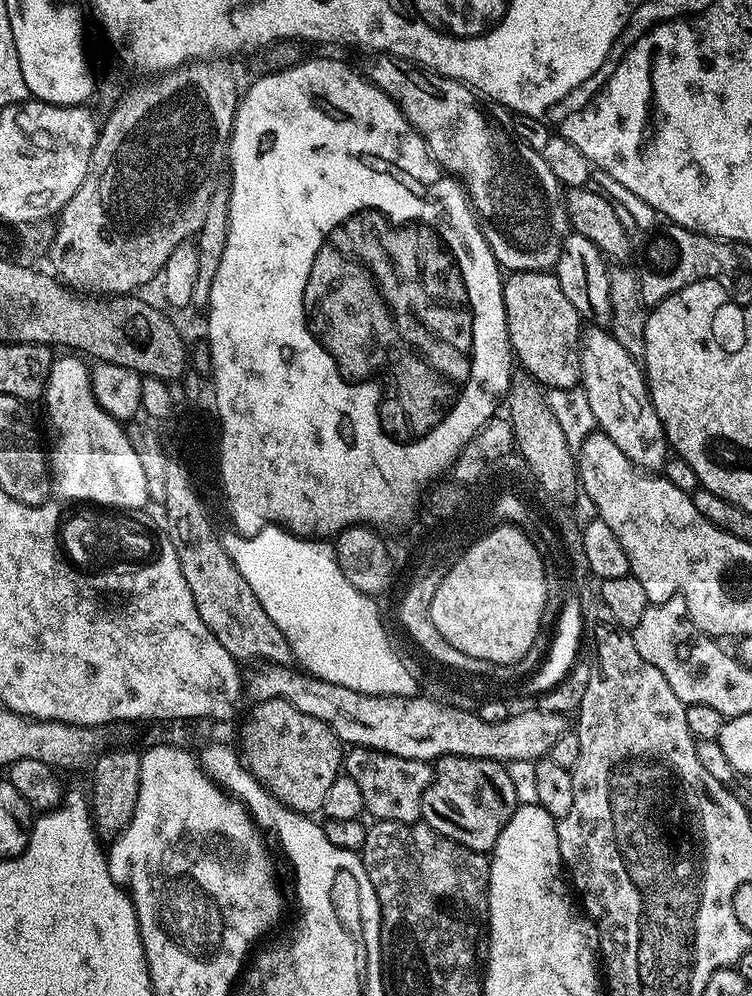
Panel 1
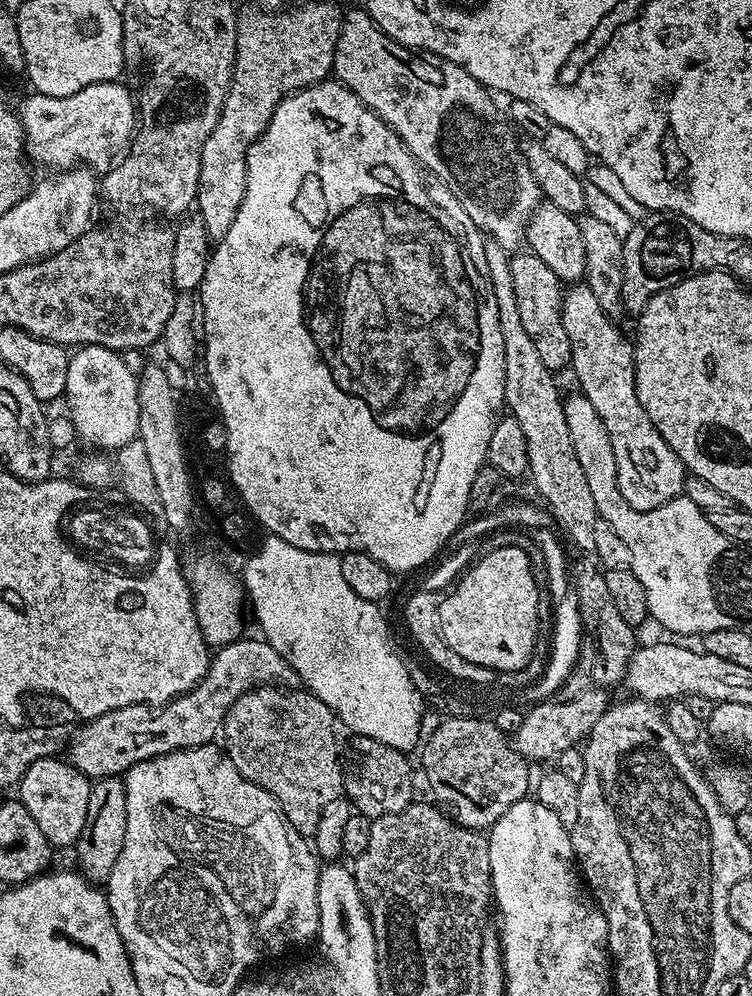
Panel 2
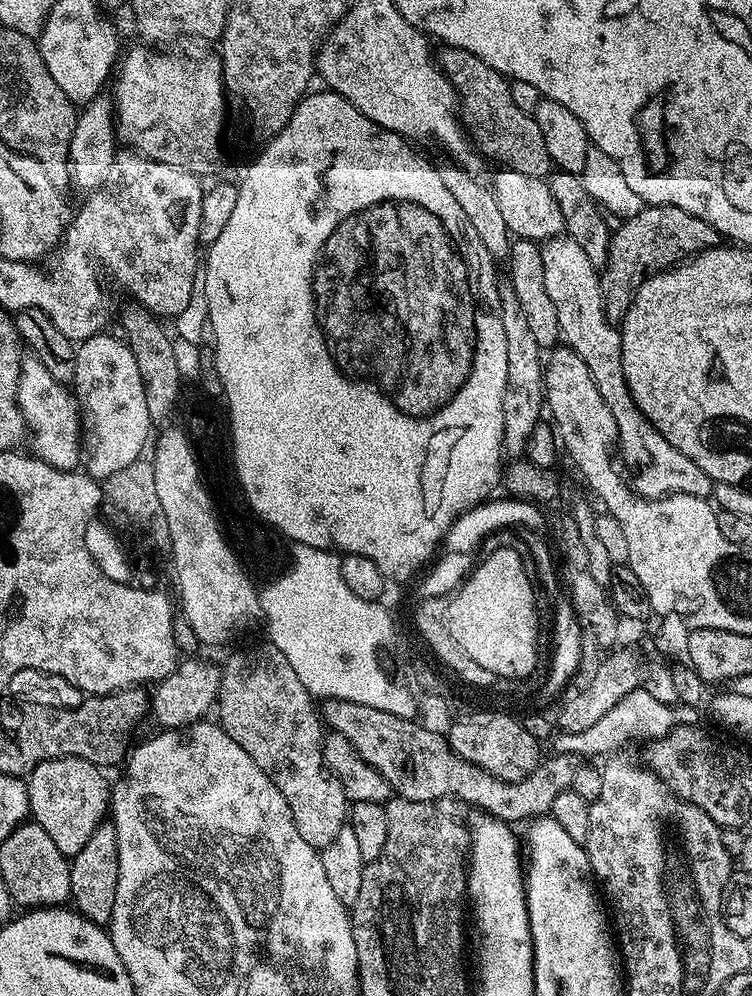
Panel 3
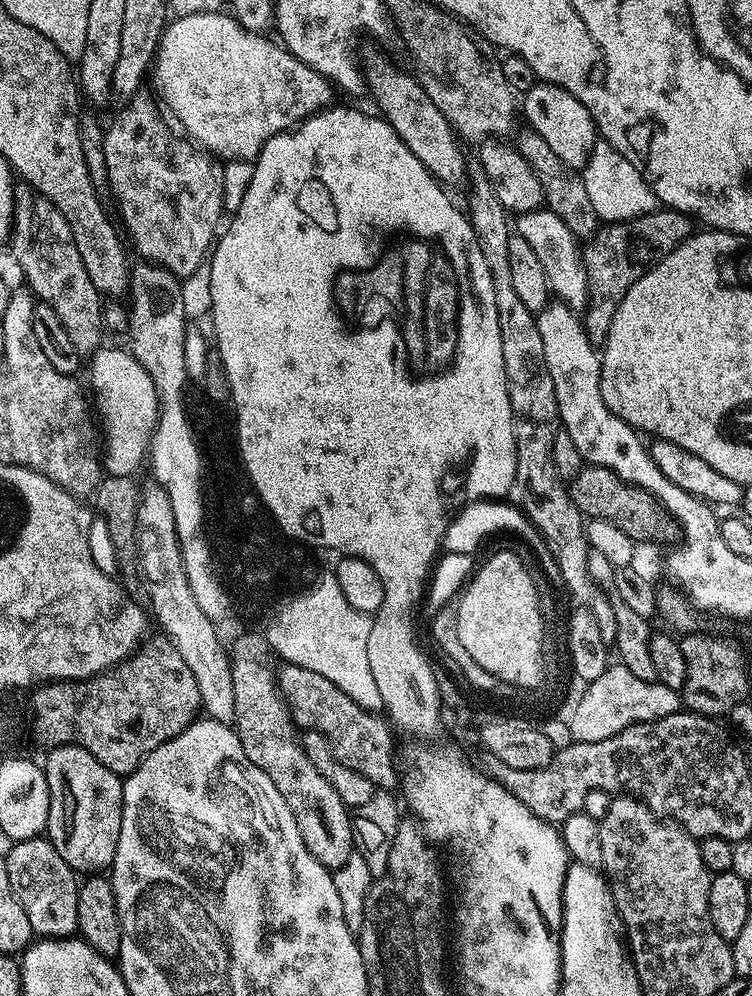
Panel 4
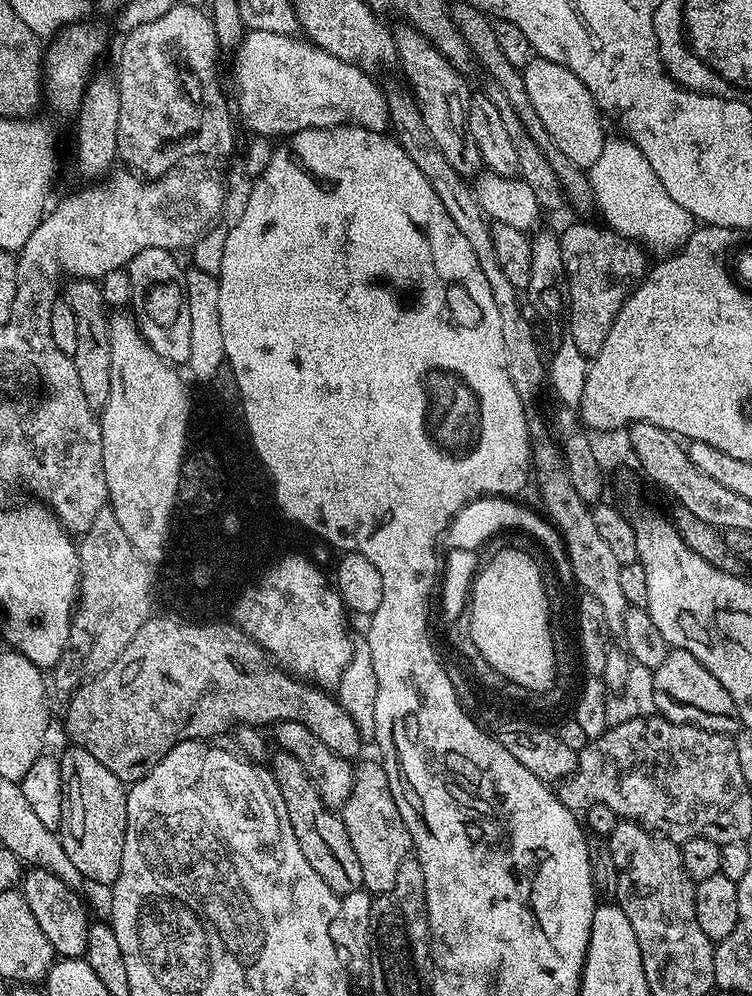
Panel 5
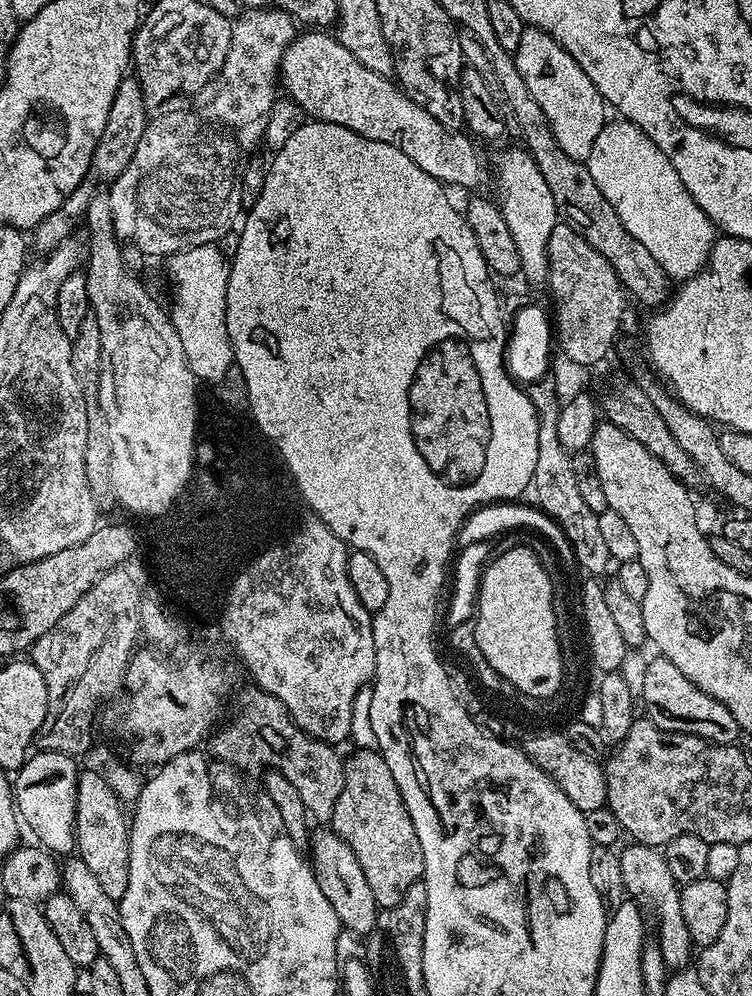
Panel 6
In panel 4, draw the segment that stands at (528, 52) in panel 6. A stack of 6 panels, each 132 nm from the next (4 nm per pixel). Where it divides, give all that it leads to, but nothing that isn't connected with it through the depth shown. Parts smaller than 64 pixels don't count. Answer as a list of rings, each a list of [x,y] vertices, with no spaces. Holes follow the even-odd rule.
[[[538,82],[529,92],[523,93],[522,116],[528,119],[527,127],[538,133],[542,142],[550,145],[550,150],[562,158],[567,168],[583,169],[594,150],[598,133],[590,110],[586,110],[586,106],[582,106],[574,94],[562,90],[556,84]]]

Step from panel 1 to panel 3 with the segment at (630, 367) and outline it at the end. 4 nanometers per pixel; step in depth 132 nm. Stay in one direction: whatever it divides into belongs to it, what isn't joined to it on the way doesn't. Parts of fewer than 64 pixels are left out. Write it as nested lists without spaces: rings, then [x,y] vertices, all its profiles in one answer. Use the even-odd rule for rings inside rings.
[[[567,234],[543,241],[540,249],[542,250],[542,270],[546,270],[546,290],[550,293],[554,310],[558,314],[558,326],[563,343],[573,348],[578,358],[582,358],[582,362],[586,362],[586,370],[590,370],[590,378],[594,378],[594,386],[598,386],[598,394],[602,394],[602,402],[606,402],[606,406],[610,406],[610,414],[614,414],[618,456],[619,459],[622,458],[628,463],[626,480],[632,491],[646,500],[659,500],[662,496],[676,494],[711,497],[714,492],[714,481],[710,478],[710,474],[706,474],[702,466],[690,462],[690,458],[686,458],[682,450],[670,446],[670,442],[666,442],[666,438],[662,438],[662,434],[658,434],[656,427],[642,414],[642,410],[638,410],[638,406],[632,401],[631,394],[628,393],[628,383],[622,370],[620,329],[617,325],[611,324],[604,313],[604,295],[600,289],[598,269],[590,262],[590,258],[586,258],[582,246],[578,246],[578,242],[574,242]]]

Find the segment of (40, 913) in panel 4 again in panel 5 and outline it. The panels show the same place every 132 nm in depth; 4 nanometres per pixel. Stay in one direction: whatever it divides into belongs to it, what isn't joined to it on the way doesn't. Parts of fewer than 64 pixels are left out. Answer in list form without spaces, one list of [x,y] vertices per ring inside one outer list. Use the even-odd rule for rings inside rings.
[[[29,867],[22,876],[22,891],[26,898],[26,906],[30,906],[30,914],[38,922],[42,934],[46,934],[46,942],[50,942],[53,953],[65,960],[79,960],[84,955],[90,917],[80,901],[80,892],[70,887],[58,874],[52,874],[45,868]]]

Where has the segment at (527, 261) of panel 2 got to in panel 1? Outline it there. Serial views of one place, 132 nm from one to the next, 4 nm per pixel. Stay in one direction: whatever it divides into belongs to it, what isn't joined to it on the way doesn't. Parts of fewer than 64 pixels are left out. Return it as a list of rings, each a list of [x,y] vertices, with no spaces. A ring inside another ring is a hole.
[[[551,271],[511,273],[504,280],[504,309],[508,340],[519,367],[545,389],[577,387],[581,383],[582,317],[562,294],[556,275]]]

